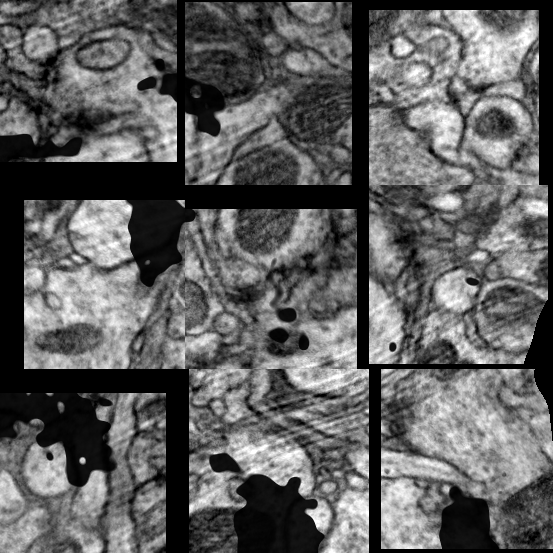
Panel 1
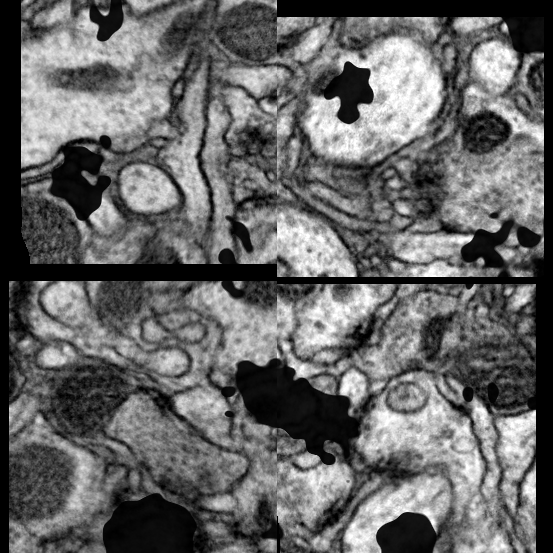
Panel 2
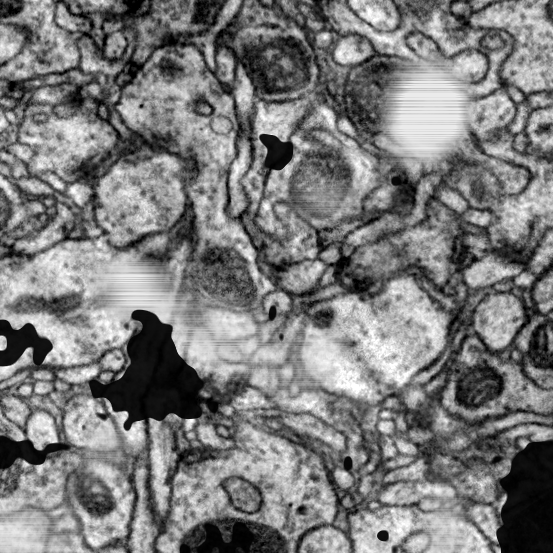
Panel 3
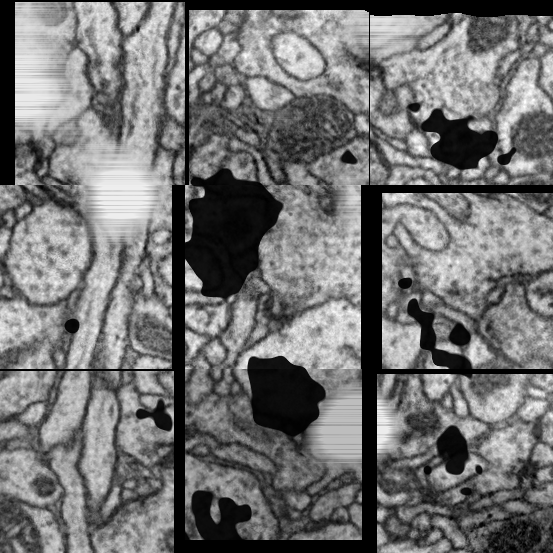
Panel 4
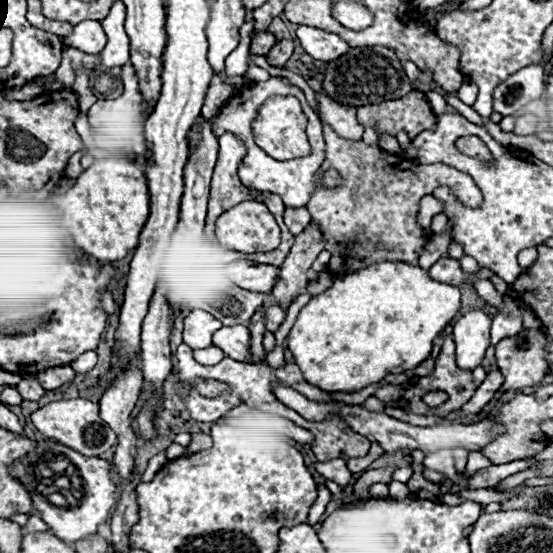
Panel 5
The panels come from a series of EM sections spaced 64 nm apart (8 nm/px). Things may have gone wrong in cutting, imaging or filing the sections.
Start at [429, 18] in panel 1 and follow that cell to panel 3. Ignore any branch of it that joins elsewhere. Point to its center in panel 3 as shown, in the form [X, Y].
[460, 9]

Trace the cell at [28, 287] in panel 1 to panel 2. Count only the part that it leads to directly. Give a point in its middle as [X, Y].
[57, 14]

